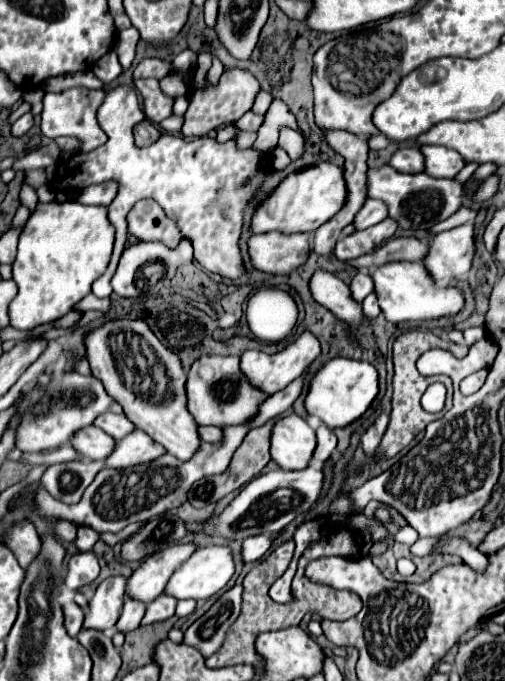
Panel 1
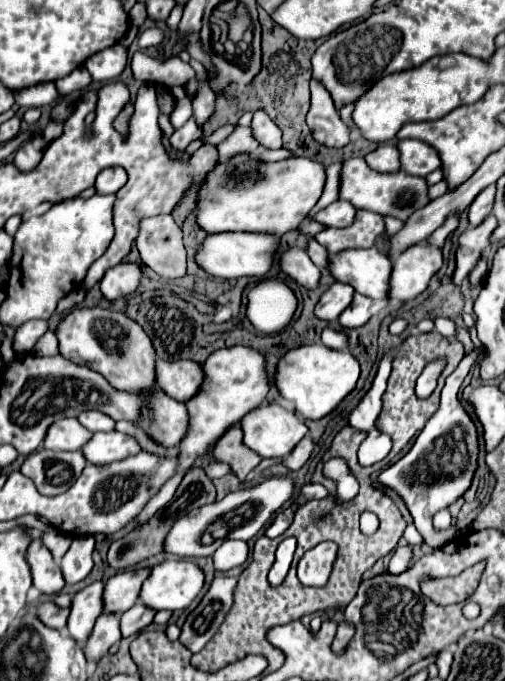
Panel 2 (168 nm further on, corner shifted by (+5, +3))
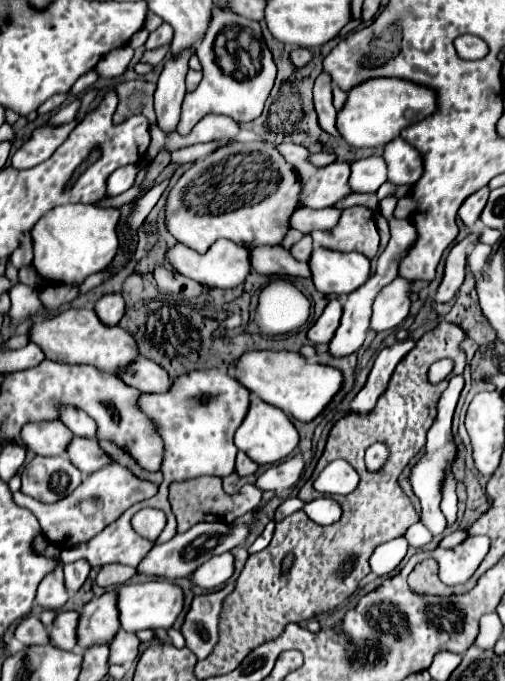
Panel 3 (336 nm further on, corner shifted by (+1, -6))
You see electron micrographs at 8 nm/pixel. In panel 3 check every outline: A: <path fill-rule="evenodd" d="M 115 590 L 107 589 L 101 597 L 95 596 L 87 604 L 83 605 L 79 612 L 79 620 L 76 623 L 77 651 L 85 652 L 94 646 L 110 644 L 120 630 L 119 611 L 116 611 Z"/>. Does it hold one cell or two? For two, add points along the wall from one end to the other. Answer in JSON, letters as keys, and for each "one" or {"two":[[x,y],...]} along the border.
{"A":"one"}

